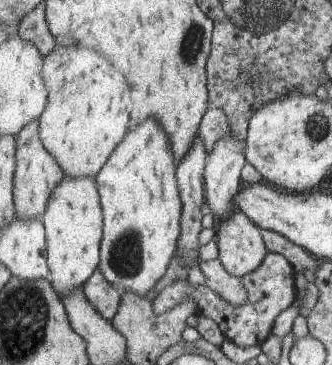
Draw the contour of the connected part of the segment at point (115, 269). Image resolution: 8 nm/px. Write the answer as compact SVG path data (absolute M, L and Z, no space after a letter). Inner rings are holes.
M155 118L127 132L115 156L97 176L104 212L99 271L123 292L148 292L166 275L178 250L184 204L178 185L178 162L170 137Z

